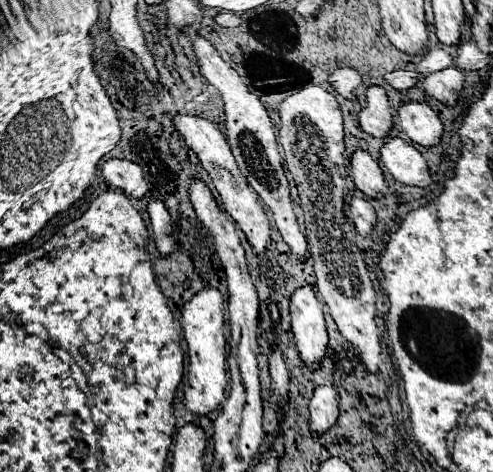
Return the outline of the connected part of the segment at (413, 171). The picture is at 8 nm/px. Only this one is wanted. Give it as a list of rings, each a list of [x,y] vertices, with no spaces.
[[[400,137],[386,139],[384,147],[380,149],[380,159],[398,183],[416,187],[426,187],[432,183],[424,157],[412,143]]]

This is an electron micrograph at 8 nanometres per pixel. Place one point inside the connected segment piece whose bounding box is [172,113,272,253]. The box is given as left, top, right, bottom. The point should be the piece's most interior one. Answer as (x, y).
(240, 202)

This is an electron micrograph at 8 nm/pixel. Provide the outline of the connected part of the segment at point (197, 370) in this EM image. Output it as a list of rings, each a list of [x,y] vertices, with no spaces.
[[[214,287],[196,293],[182,309],[182,331],[188,343],[188,383],[184,385],[184,405],[192,415],[208,415],[226,401],[226,335],[222,295]]]

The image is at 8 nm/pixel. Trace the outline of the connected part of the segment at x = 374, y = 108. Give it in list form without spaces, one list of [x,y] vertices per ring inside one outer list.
[[[380,85],[368,87],[366,105],[362,107],[358,119],[360,119],[362,131],[378,139],[384,139],[392,129],[392,113],[390,113],[388,97]]]

